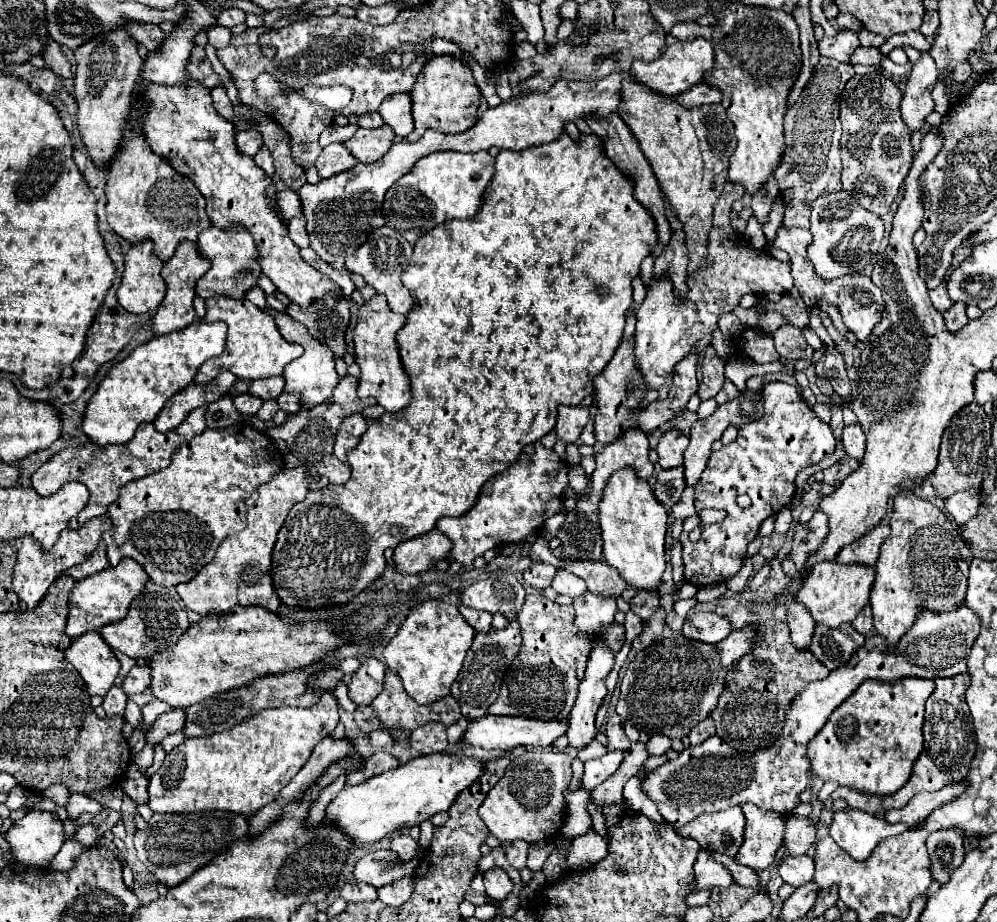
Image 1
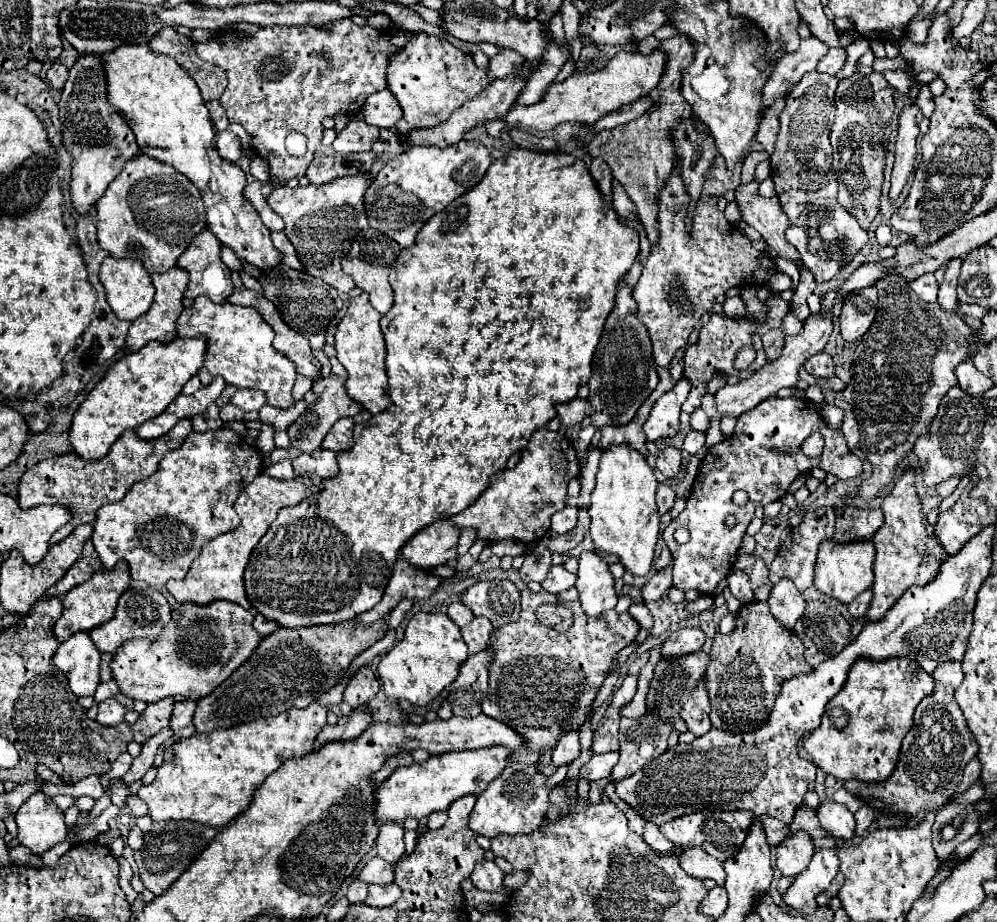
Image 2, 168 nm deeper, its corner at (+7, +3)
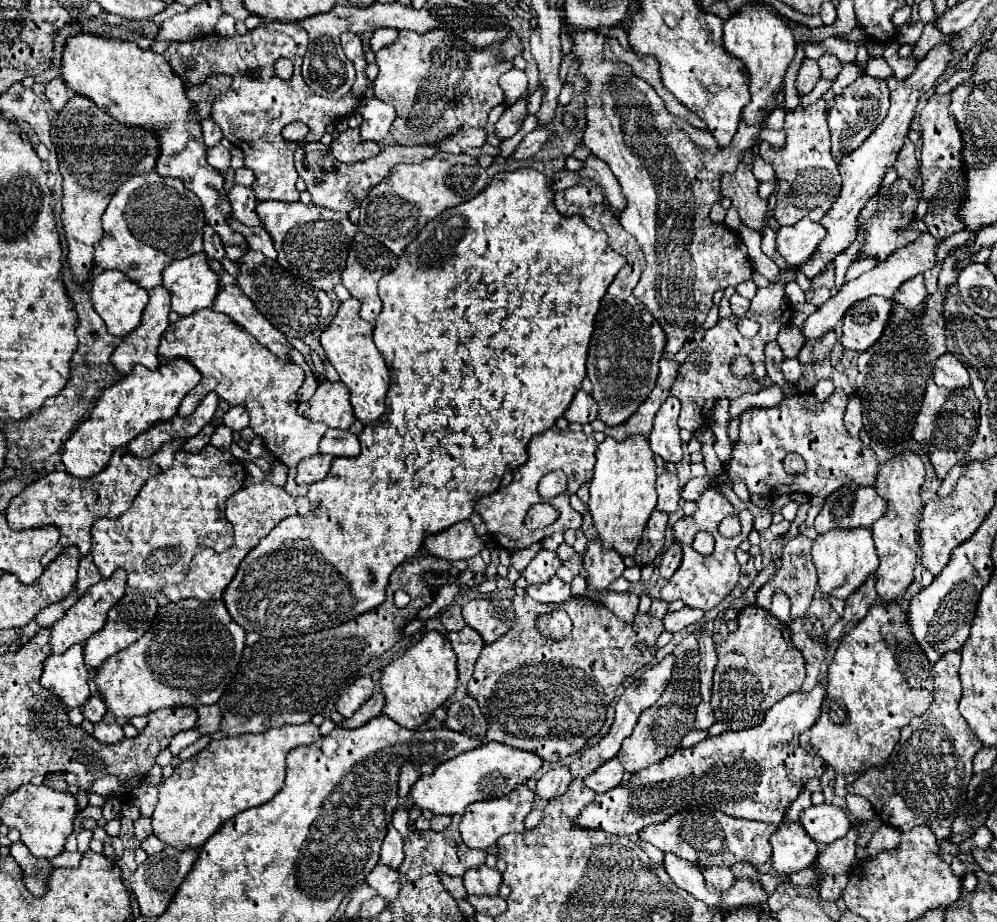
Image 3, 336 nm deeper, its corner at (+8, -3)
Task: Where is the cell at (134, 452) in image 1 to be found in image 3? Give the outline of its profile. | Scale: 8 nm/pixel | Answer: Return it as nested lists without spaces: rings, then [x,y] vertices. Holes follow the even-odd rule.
[[[120,446],[114,450],[108,466],[92,476],[92,478],[76,478],[68,474],[66,470],[54,470],[46,474],[44,478],[32,482],[26,486],[18,496],[10,500],[10,506],[6,508],[6,520],[10,528],[22,530],[22,528],[38,528],[54,524],[60,528],[60,542],[52,550],[48,550],[42,558],[42,564],[46,566],[52,562],[66,546],[78,546],[80,554],[88,554],[92,546],[90,528],[98,518],[118,518],[128,510],[136,494],[142,490],[142,486],[148,482],[148,478],[154,474],[156,466],[152,458],[136,458],[128,452],[126,446]]]

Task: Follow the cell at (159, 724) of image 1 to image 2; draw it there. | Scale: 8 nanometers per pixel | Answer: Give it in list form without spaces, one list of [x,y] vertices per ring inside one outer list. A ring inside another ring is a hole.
[[[185,700],[185,702],[177,702],[175,710],[173,710],[173,720],[171,720],[171,728],[175,730],[175,736],[179,738],[189,738],[195,732],[193,726],[193,714],[195,714],[197,702],[195,700]]]

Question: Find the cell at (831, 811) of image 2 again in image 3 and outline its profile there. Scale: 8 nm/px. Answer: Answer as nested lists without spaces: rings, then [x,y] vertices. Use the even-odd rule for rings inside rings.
[[[818,804],[806,808],[800,814],[800,822],[810,834],[810,838],[822,844],[830,844],[842,838],[852,828],[852,822],[846,816],[846,812],[832,804]]]

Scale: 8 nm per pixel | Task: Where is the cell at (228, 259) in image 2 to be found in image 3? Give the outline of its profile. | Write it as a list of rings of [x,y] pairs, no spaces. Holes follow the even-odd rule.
[[[204,226],[204,252],[208,254],[208,258],[218,260],[218,262],[226,256],[220,236],[210,226]]]

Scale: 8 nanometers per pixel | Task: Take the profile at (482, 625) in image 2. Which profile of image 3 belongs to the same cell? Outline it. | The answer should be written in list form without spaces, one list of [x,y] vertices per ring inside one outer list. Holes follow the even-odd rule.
[[[464,626],[458,632],[448,632],[448,638],[452,642],[452,648],[456,652],[456,656],[458,656],[458,688],[456,688],[456,694],[442,705],[445,709],[448,709],[456,698],[460,700],[460,698],[464,698],[468,694],[466,684],[468,684],[468,680],[472,676],[474,662],[478,660],[478,654],[484,648],[484,640],[470,626]]]

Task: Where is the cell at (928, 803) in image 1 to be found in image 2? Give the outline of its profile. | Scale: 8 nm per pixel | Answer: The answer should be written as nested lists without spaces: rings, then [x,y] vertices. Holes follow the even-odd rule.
[[[975,756],[975,758],[965,766],[965,774],[963,774],[963,780],[961,780],[961,784],[959,784],[957,792],[961,792],[961,790],[969,788],[969,784],[977,782],[977,780],[979,780],[979,776],[981,776],[981,762],[979,762],[979,760],[977,760],[977,756]]]

